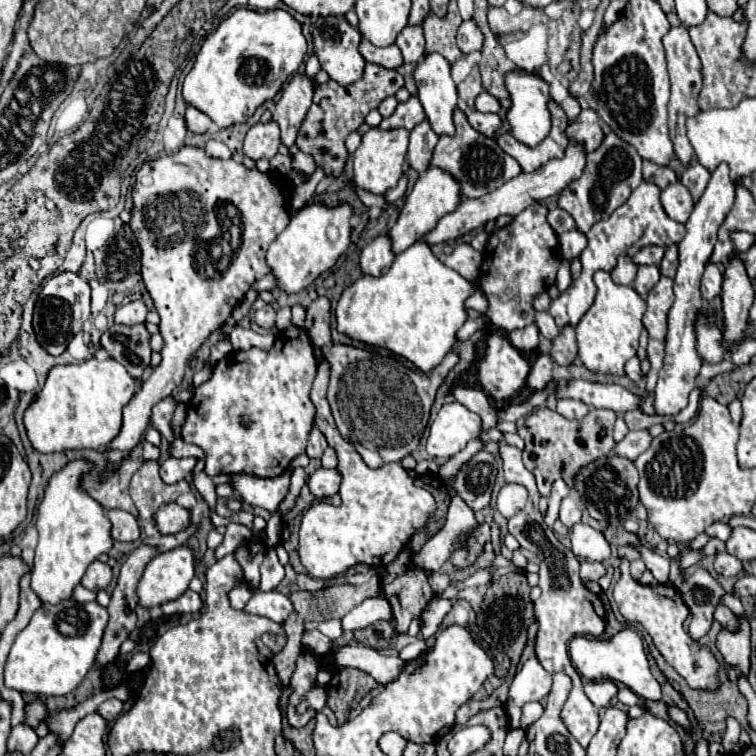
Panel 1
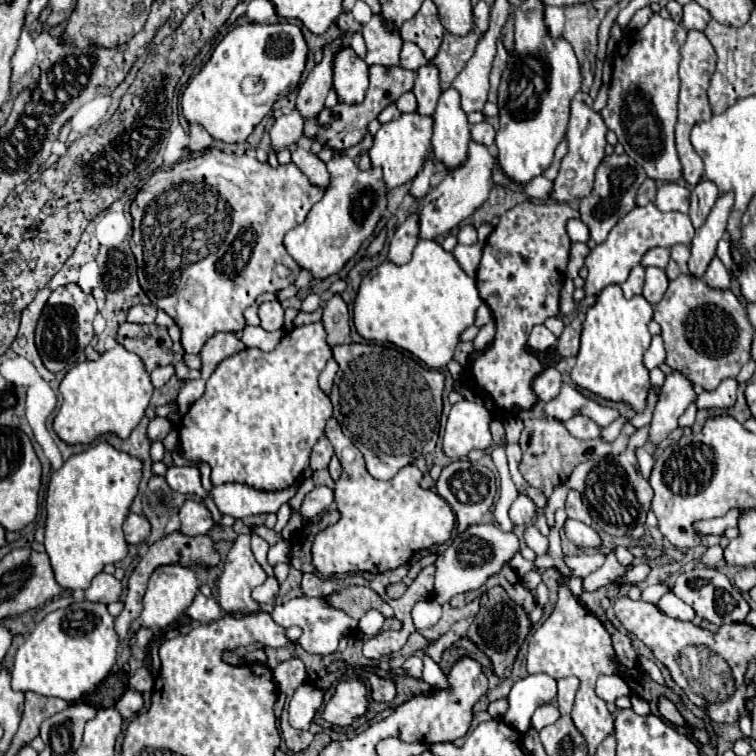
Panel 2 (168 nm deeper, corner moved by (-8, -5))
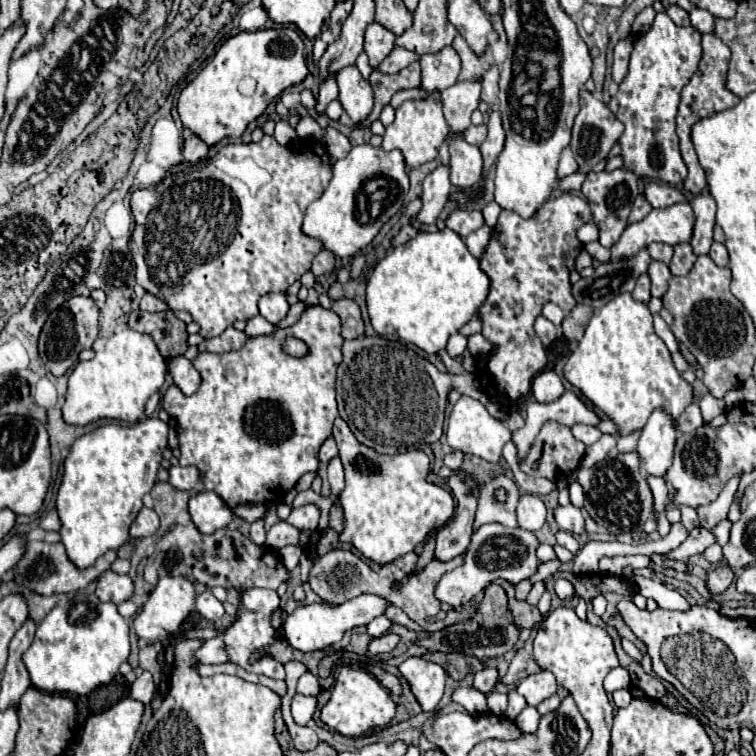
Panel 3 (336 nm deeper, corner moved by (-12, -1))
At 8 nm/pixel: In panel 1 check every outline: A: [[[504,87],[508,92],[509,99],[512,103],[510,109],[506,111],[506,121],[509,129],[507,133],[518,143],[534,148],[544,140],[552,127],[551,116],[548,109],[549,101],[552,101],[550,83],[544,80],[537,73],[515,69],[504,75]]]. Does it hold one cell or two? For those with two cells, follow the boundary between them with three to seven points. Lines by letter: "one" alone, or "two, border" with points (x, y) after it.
A: one

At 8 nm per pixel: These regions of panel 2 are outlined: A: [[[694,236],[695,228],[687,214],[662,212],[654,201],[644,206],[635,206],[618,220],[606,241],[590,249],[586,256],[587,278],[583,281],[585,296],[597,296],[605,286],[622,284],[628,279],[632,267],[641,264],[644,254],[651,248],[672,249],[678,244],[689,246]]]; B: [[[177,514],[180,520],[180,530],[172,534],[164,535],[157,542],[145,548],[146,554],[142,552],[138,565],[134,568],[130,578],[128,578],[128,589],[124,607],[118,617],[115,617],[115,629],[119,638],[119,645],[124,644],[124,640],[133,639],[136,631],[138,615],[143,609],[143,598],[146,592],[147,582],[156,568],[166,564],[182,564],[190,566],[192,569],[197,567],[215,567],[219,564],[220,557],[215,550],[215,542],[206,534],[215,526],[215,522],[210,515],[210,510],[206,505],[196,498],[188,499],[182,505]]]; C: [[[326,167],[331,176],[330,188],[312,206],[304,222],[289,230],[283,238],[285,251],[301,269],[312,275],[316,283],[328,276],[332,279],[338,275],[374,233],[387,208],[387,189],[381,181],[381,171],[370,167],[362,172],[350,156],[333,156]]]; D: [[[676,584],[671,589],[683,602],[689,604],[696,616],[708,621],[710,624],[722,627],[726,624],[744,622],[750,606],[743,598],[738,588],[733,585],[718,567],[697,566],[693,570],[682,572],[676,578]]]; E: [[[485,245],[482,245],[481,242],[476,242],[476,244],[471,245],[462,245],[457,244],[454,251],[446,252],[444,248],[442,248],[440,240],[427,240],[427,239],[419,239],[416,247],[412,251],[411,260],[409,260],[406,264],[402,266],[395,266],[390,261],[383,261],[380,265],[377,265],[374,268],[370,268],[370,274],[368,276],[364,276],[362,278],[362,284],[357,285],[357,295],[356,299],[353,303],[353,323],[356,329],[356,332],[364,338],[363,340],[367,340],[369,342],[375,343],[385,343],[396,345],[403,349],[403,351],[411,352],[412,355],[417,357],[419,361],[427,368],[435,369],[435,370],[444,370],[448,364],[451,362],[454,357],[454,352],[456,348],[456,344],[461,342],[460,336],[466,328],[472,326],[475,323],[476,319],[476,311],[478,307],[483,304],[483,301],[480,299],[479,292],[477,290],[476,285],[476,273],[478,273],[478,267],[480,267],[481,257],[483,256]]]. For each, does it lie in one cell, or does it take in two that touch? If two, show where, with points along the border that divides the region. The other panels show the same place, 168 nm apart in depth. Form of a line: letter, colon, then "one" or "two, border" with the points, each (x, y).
A: one
B: two, border (179, 531), (191, 536), (205, 535)
C: one
D: one
E: two, border (452, 253), (459, 267), (467, 275), (474, 278)

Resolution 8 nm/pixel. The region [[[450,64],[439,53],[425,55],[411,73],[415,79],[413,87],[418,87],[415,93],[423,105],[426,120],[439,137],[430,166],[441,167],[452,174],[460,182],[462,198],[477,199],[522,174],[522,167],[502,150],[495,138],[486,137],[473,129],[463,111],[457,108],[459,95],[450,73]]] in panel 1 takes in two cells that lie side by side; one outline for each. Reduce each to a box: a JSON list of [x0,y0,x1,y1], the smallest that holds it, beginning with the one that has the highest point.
[[411,53,459,137],[430,108,522,198]]

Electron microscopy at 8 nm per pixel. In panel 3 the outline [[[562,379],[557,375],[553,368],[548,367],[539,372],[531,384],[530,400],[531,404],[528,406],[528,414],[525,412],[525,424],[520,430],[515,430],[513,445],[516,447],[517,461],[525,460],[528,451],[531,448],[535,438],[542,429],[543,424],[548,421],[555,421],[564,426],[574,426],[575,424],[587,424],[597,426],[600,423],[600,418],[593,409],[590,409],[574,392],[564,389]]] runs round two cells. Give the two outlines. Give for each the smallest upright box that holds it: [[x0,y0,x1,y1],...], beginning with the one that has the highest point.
[[531,367,564,404],[513,390,600,461]]

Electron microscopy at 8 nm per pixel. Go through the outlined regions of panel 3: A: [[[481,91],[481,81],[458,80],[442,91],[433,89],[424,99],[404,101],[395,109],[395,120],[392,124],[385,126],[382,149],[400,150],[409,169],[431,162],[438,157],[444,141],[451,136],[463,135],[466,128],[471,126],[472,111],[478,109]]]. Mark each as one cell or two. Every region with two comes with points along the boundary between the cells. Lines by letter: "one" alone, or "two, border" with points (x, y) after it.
A: two, border (441, 91), (439, 98), (443, 117), (448, 127), (449, 137)

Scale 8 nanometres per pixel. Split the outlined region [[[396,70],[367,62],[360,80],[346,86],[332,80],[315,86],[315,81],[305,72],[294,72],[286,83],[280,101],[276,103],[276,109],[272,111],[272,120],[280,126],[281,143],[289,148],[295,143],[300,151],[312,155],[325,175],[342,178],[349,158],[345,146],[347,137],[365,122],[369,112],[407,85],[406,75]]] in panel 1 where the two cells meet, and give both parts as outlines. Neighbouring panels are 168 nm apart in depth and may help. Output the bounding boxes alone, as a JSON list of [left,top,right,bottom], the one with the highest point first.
[[295,62,407,178],[272,72,315,147]]

